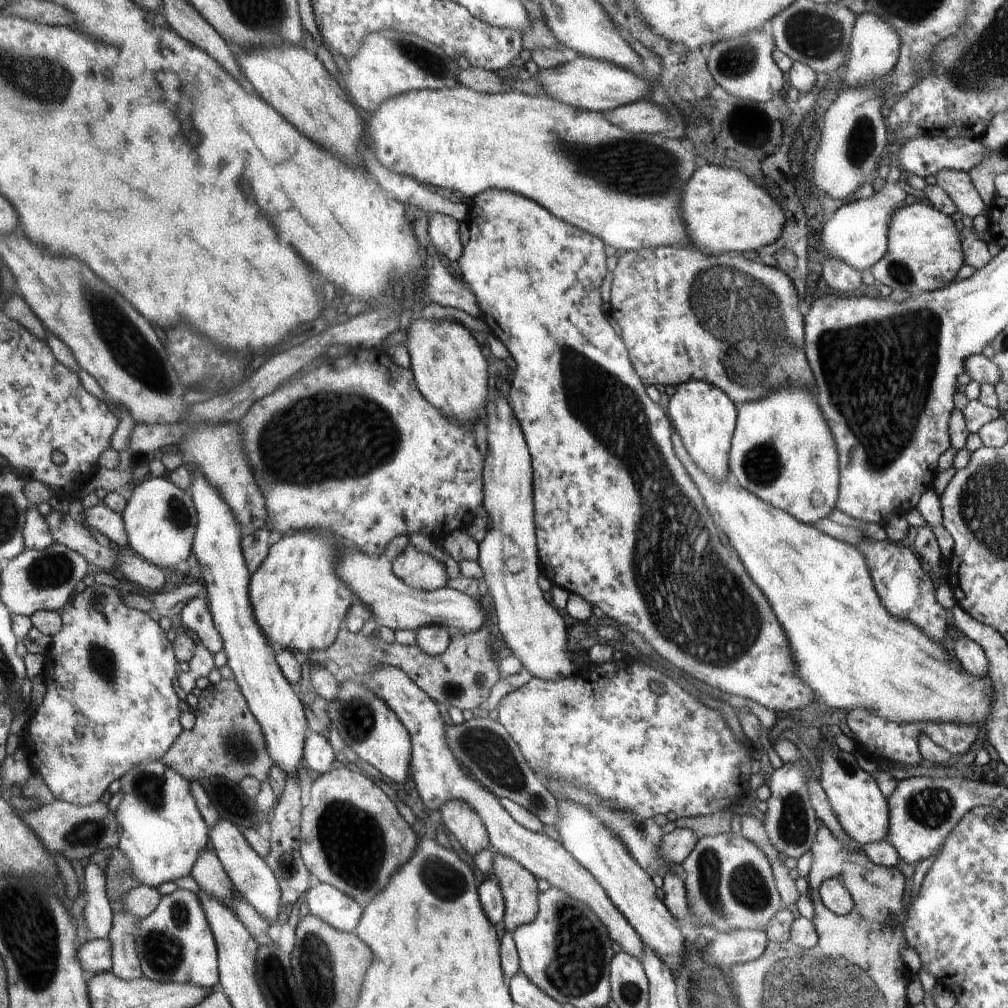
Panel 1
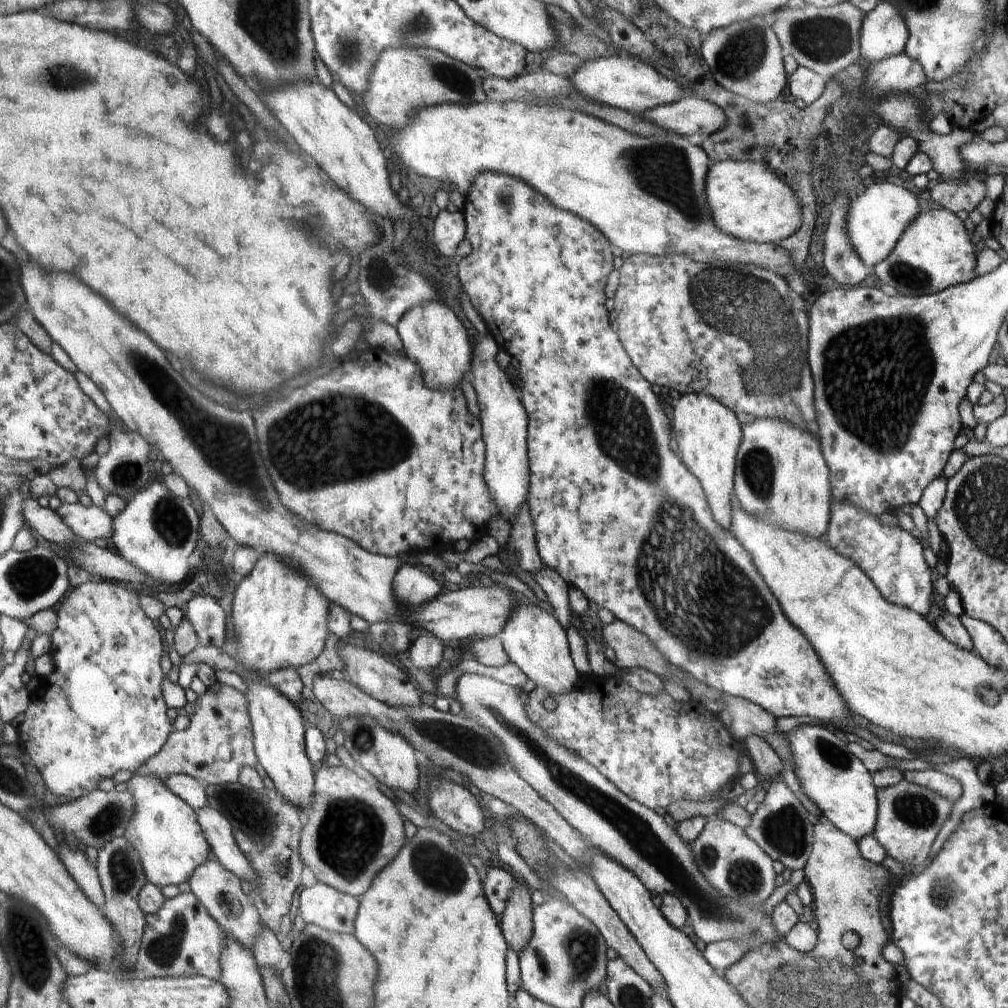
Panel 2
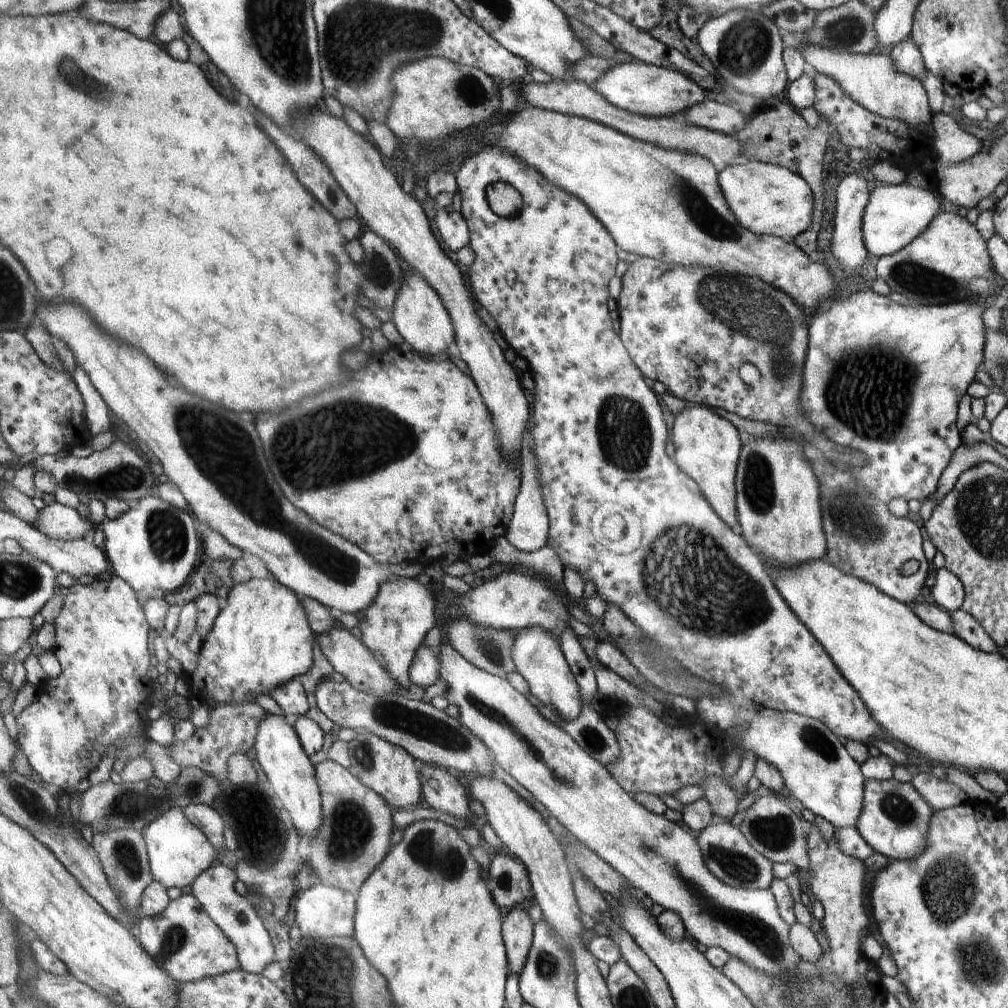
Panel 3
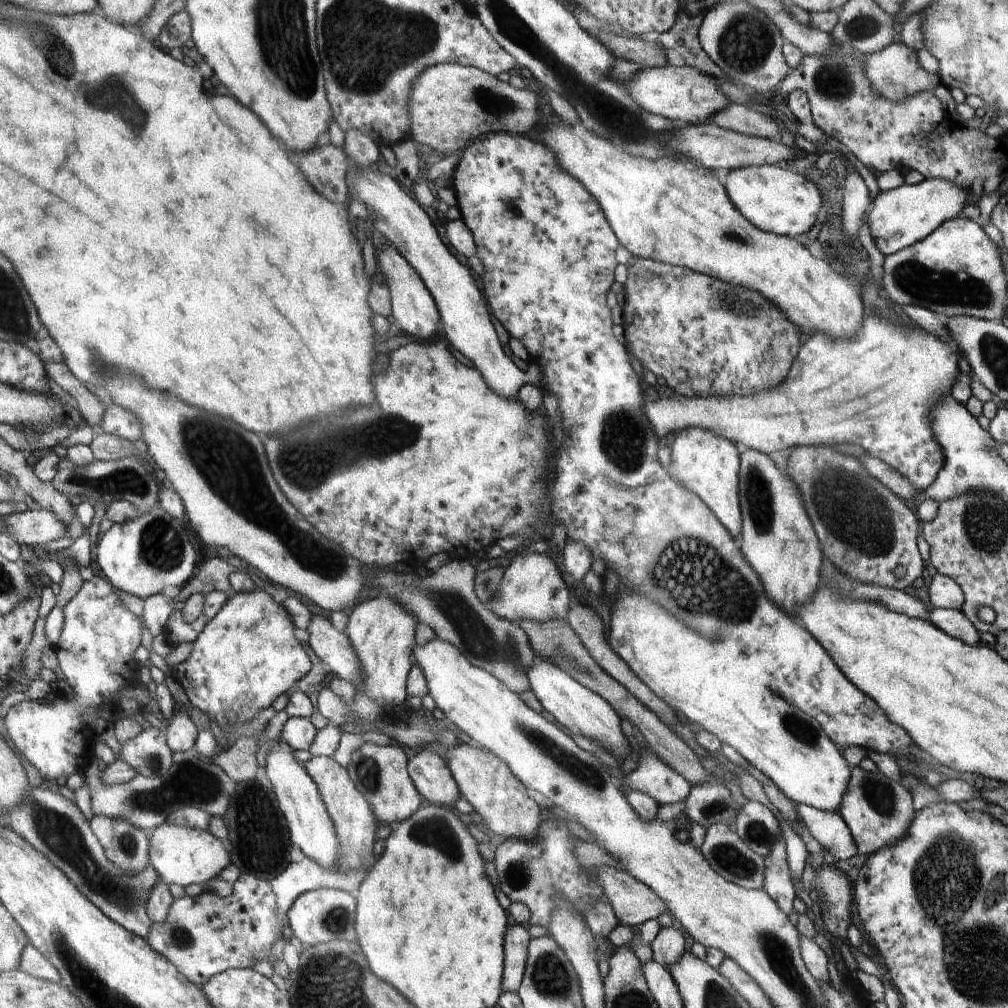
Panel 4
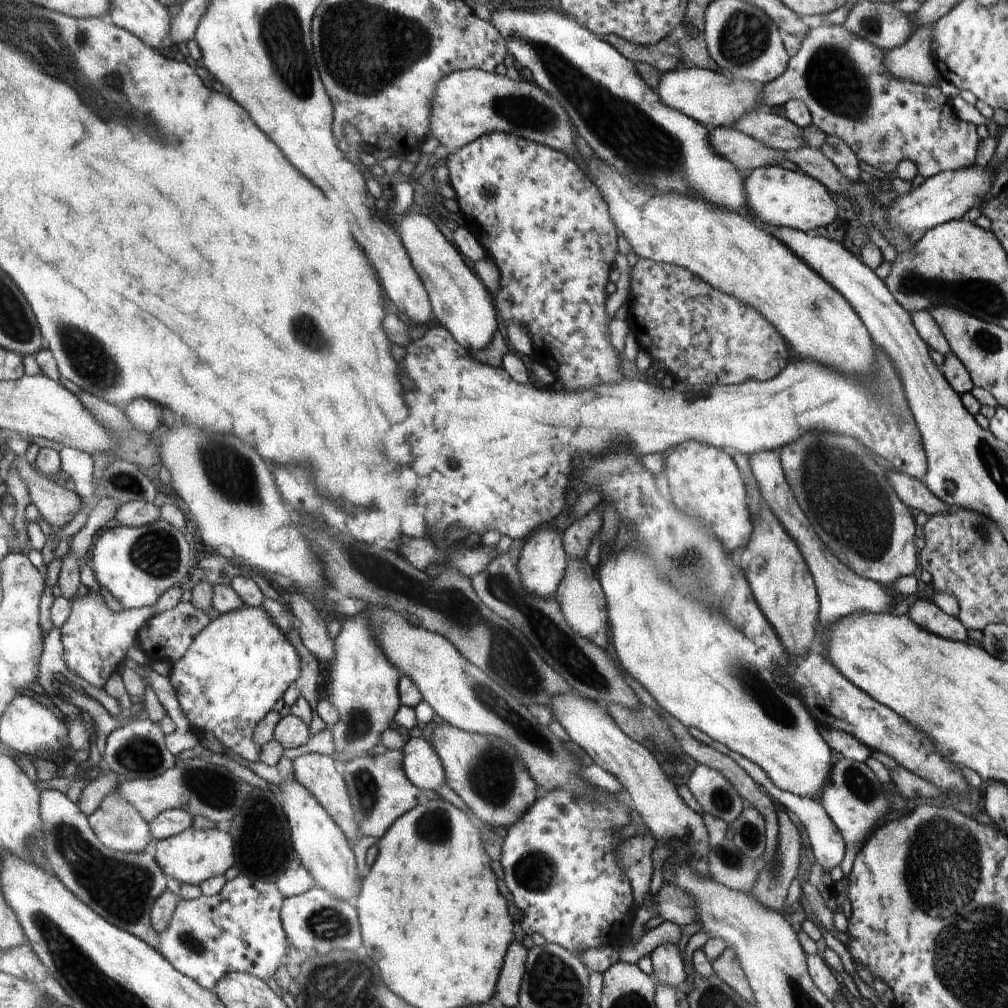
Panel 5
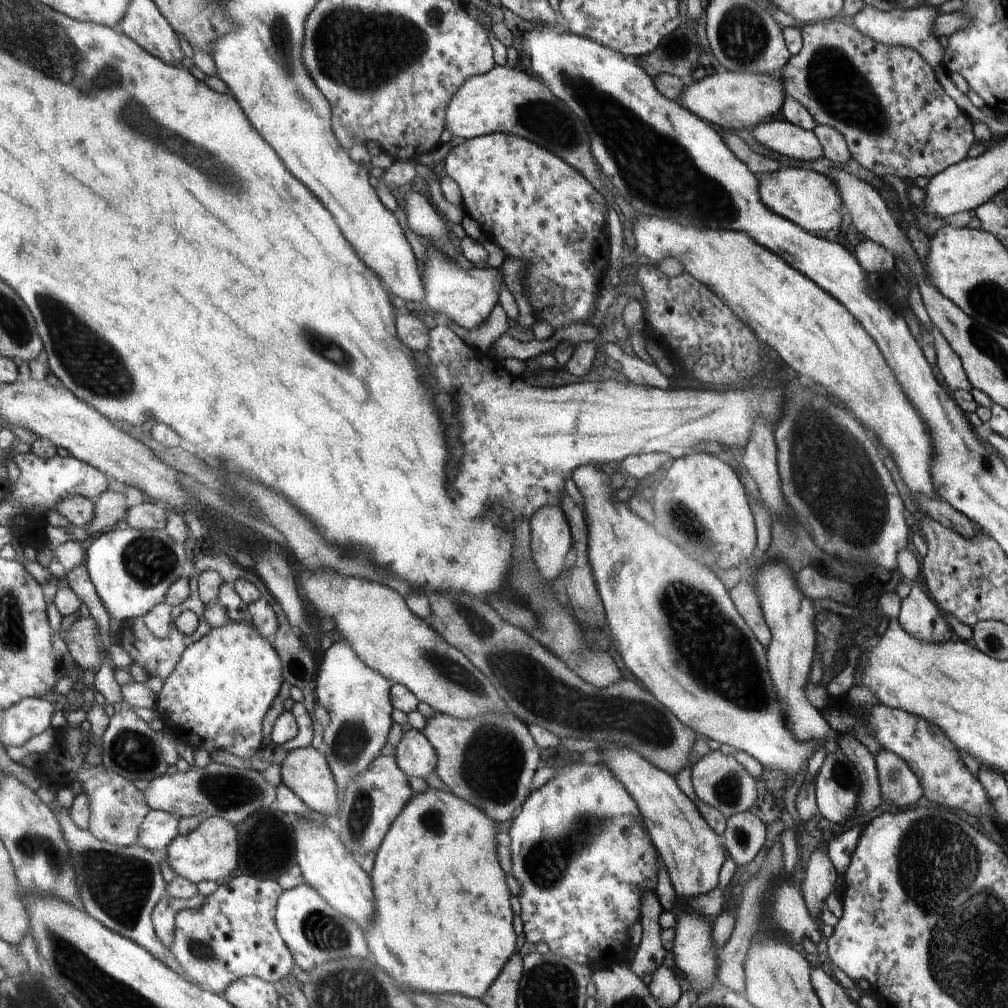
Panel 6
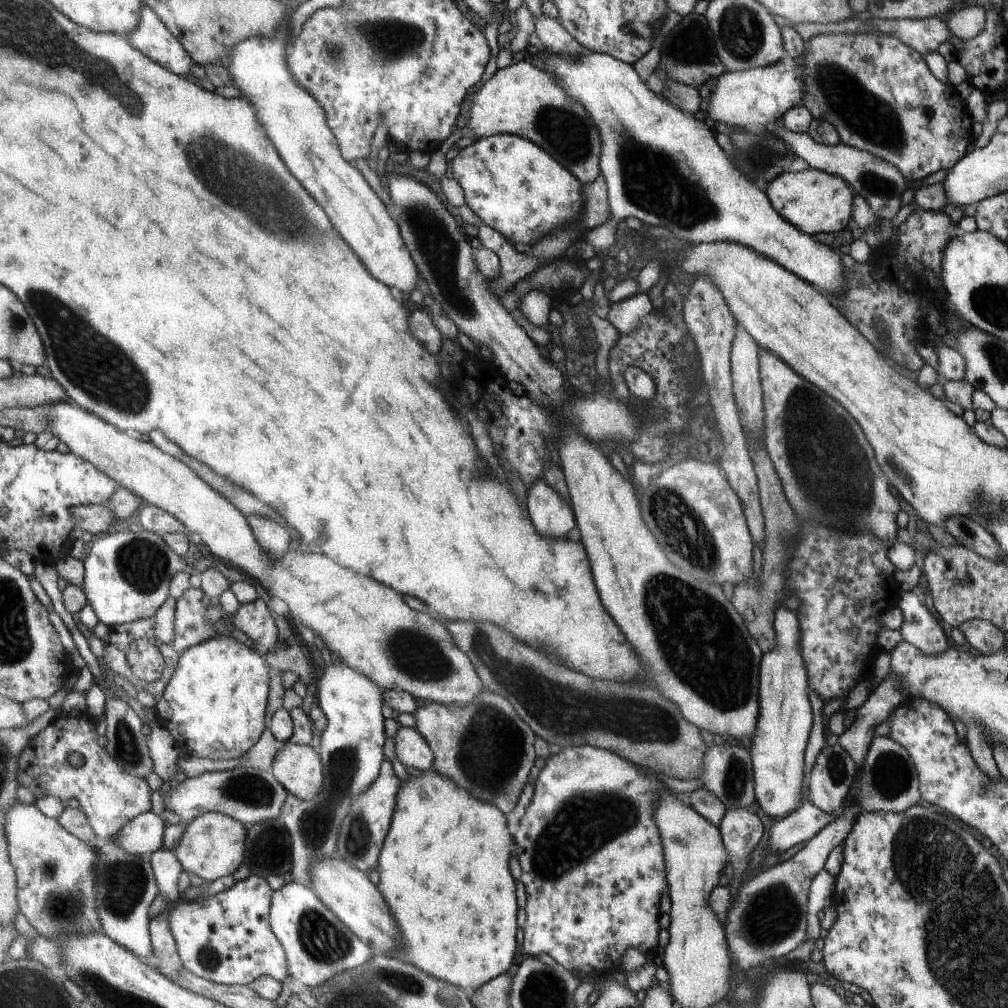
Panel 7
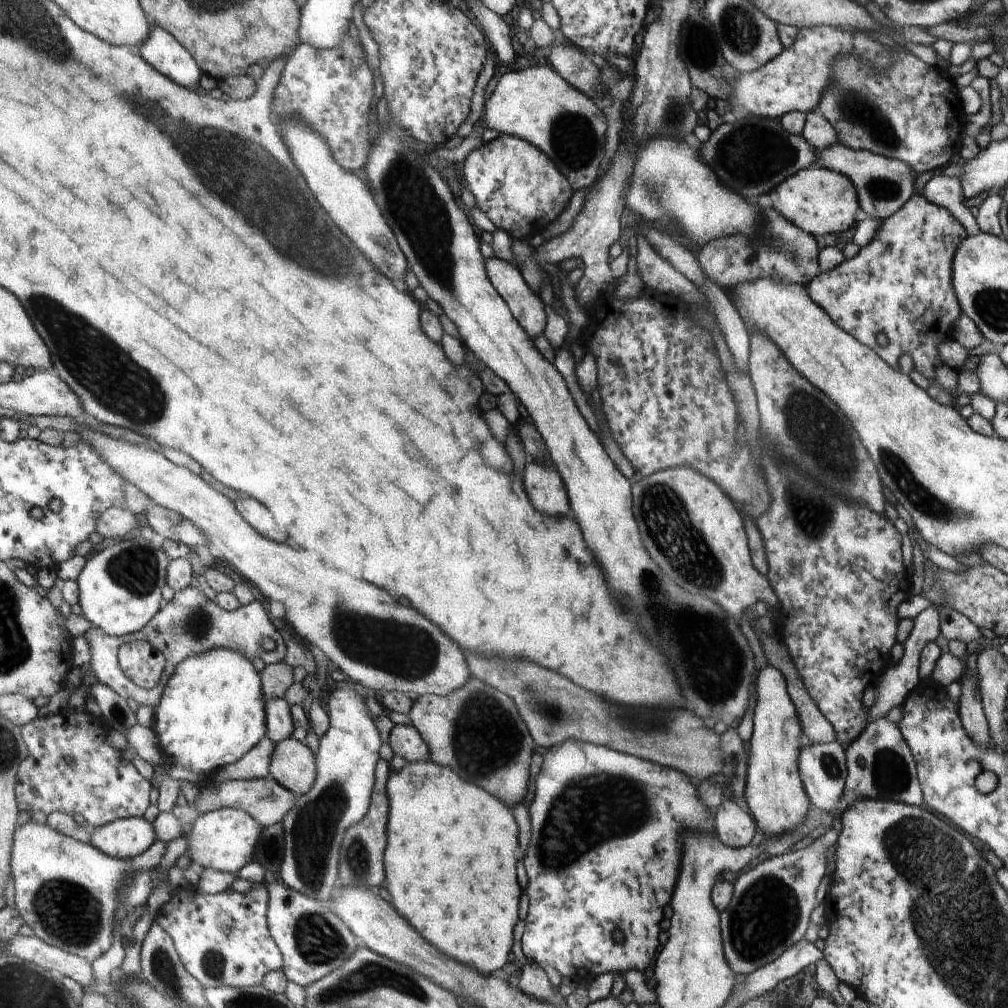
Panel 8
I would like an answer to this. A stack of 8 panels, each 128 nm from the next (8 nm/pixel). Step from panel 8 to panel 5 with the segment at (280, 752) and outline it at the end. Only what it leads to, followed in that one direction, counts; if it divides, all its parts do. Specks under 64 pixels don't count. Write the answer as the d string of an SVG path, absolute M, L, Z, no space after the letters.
M308 753L292 760L294 768L294 778L306 787L306 790L316 798L316 802L328 812L330 818L337 823L343 831L346 838L357 838L360 834L357 818L354 818L352 802L350 802L349 789L346 786L344 774L335 760L326 755L318 753Z

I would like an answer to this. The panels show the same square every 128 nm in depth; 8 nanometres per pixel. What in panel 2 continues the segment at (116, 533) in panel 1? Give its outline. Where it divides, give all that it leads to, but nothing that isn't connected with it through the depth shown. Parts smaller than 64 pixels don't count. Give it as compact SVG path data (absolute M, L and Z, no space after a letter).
M78 502L62 504L57 511L79 540L96 542L98 538L106 538L111 542L114 538L114 517L105 508L95 505L86 507Z

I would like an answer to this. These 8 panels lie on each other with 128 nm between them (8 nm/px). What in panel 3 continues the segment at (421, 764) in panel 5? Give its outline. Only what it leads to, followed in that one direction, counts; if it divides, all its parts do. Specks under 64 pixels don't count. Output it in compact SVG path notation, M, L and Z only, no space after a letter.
M424 764L421 773L425 806L440 810L458 820L468 820L470 802L464 786L438 766Z

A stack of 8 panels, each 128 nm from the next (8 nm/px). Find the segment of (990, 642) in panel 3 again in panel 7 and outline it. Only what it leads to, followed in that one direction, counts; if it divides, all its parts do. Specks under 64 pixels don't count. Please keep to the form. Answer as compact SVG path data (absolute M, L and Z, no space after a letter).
M903 592L899 608L904 617L900 634L905 642L928 655L942 654L948 649L951 641L946 637L942 622L938 622L918 596L912 592Z

